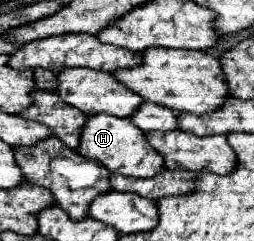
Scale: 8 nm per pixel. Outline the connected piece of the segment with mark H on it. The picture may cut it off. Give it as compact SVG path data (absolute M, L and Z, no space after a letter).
M97 113L87 117L77 151L87 159L99 161L111 173L127 177L153 177L163 169L163 157L145 141L143 131L137 129L129 119L113 117L109 113Z

